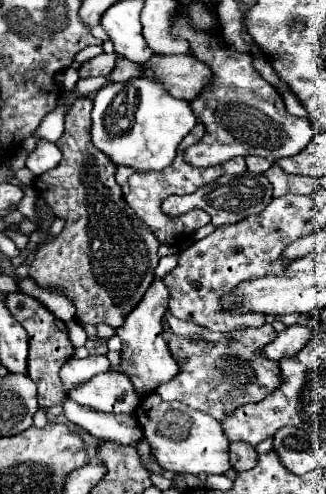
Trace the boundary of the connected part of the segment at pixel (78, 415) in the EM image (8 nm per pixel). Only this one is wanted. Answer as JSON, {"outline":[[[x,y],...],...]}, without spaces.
{"outline":[[[68,399],[64,403],[64,415],[74,423],[84,427],[90,435],[98,439],[108,439],[120,445],[138,445],[144,439],[142,427],[138,427],[138,419],[134,415],[112,415],[94,411],[90,407],[82,407]]]}

